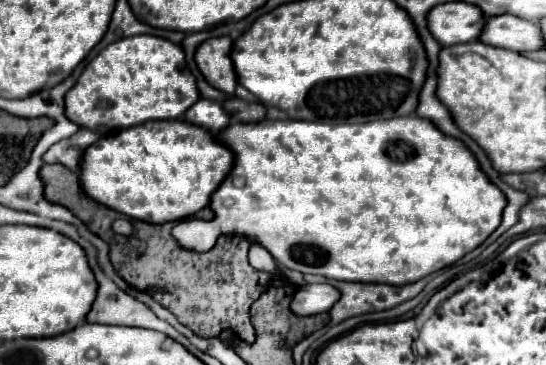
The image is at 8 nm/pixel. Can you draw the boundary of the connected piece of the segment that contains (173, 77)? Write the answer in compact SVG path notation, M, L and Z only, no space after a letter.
M136 35L108 45L82 71L78 83L66 93L66 117L80 127L110 133L152 119L180 119L200 99L180 45L156 37Z

